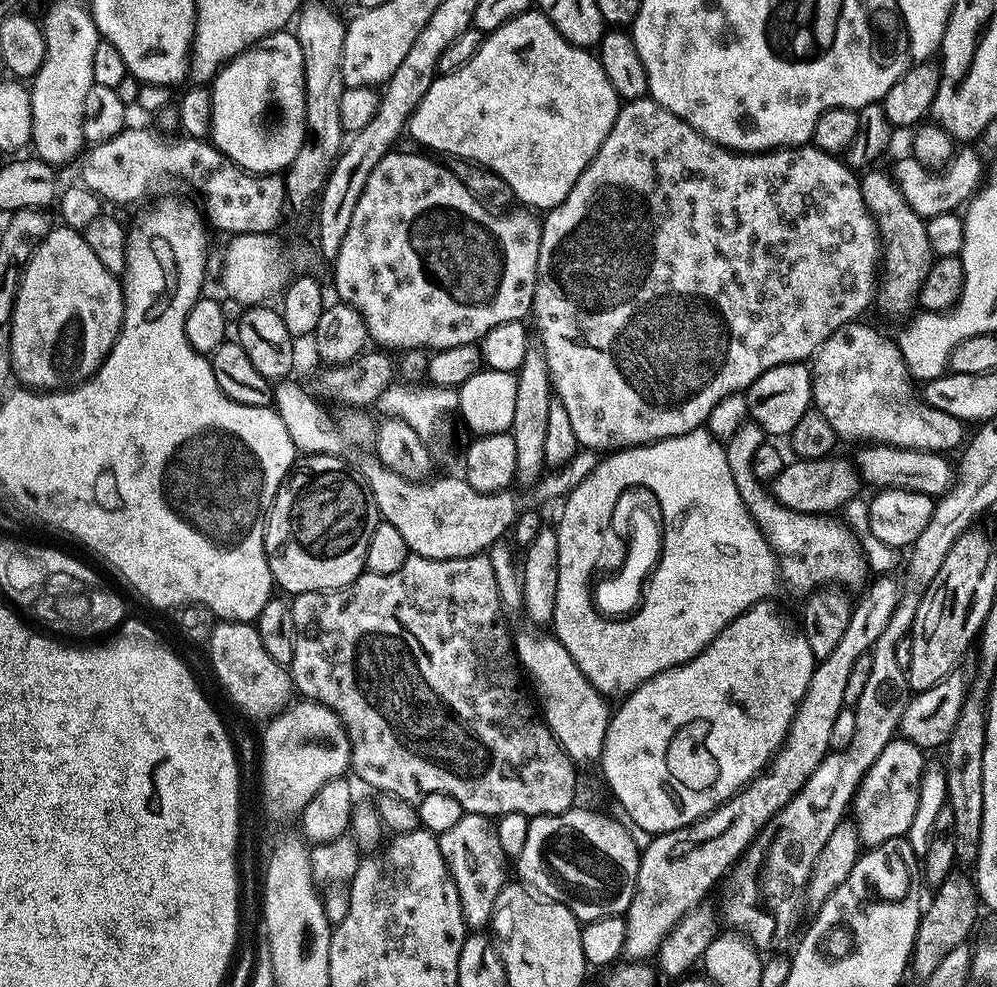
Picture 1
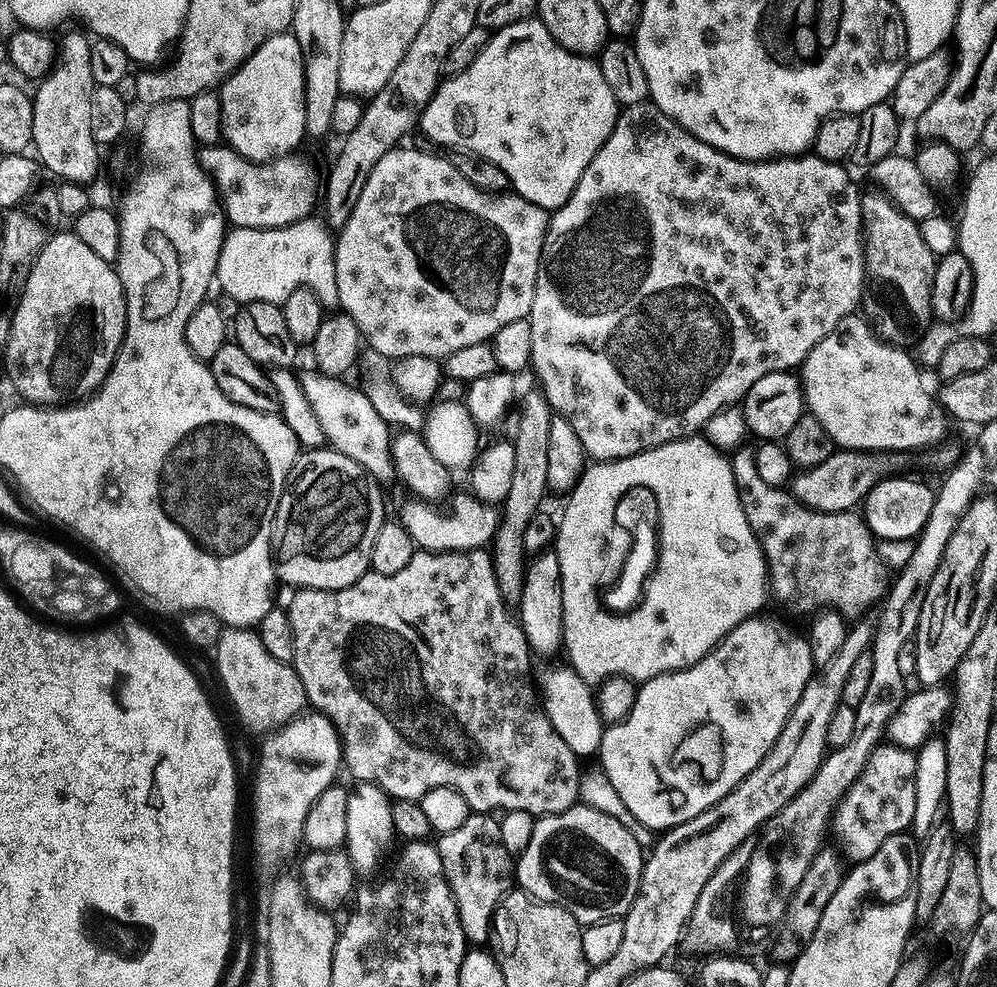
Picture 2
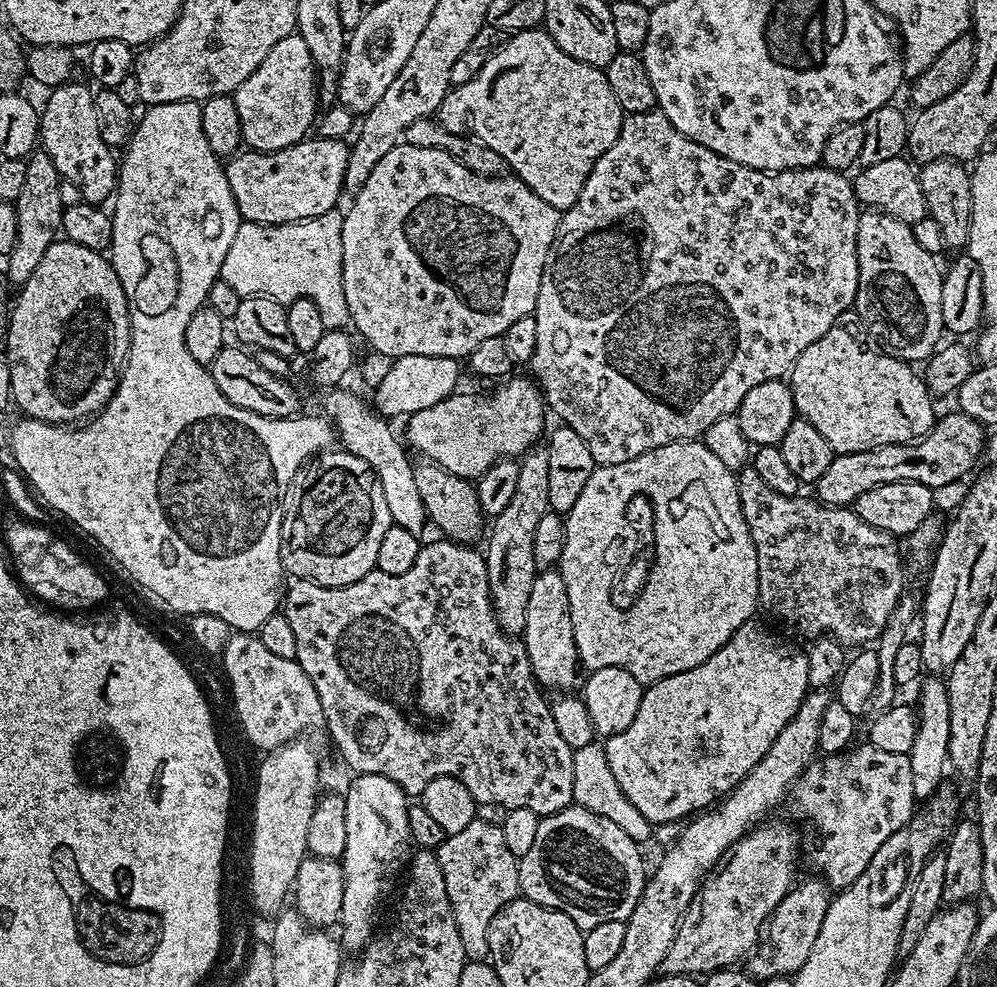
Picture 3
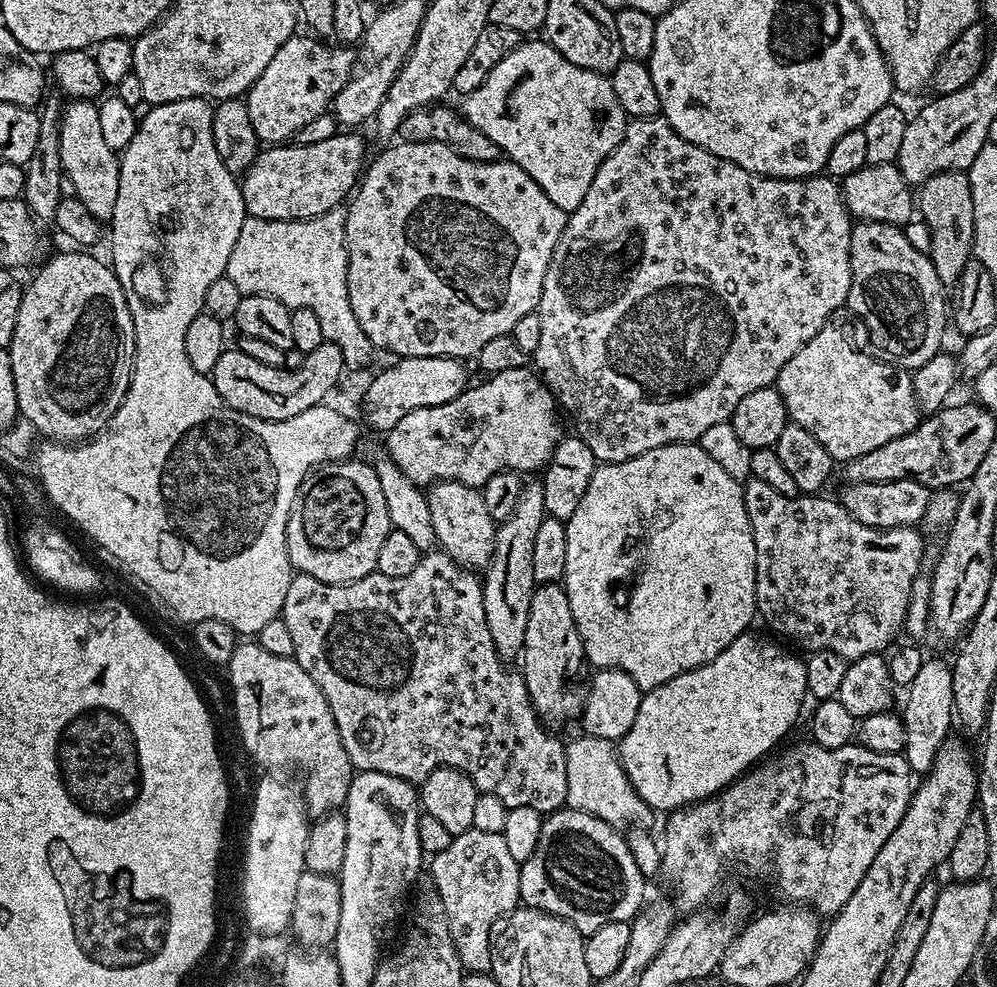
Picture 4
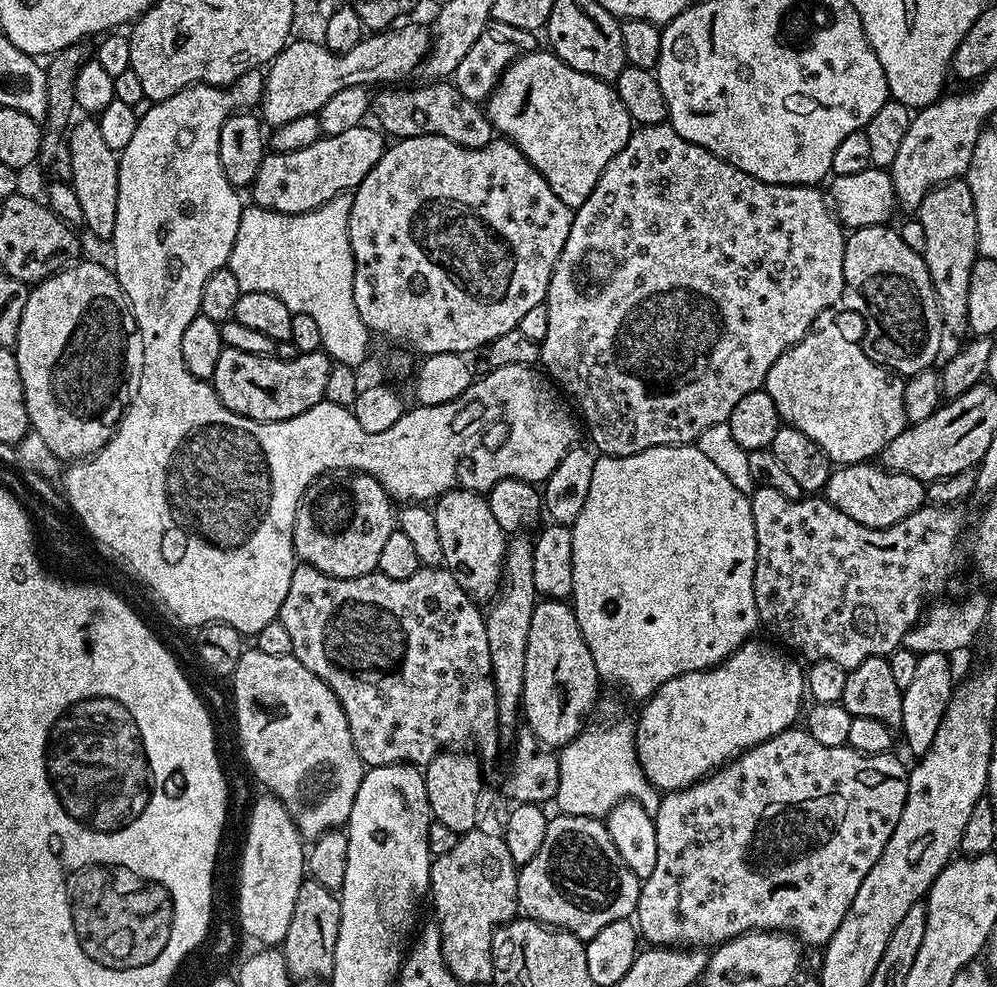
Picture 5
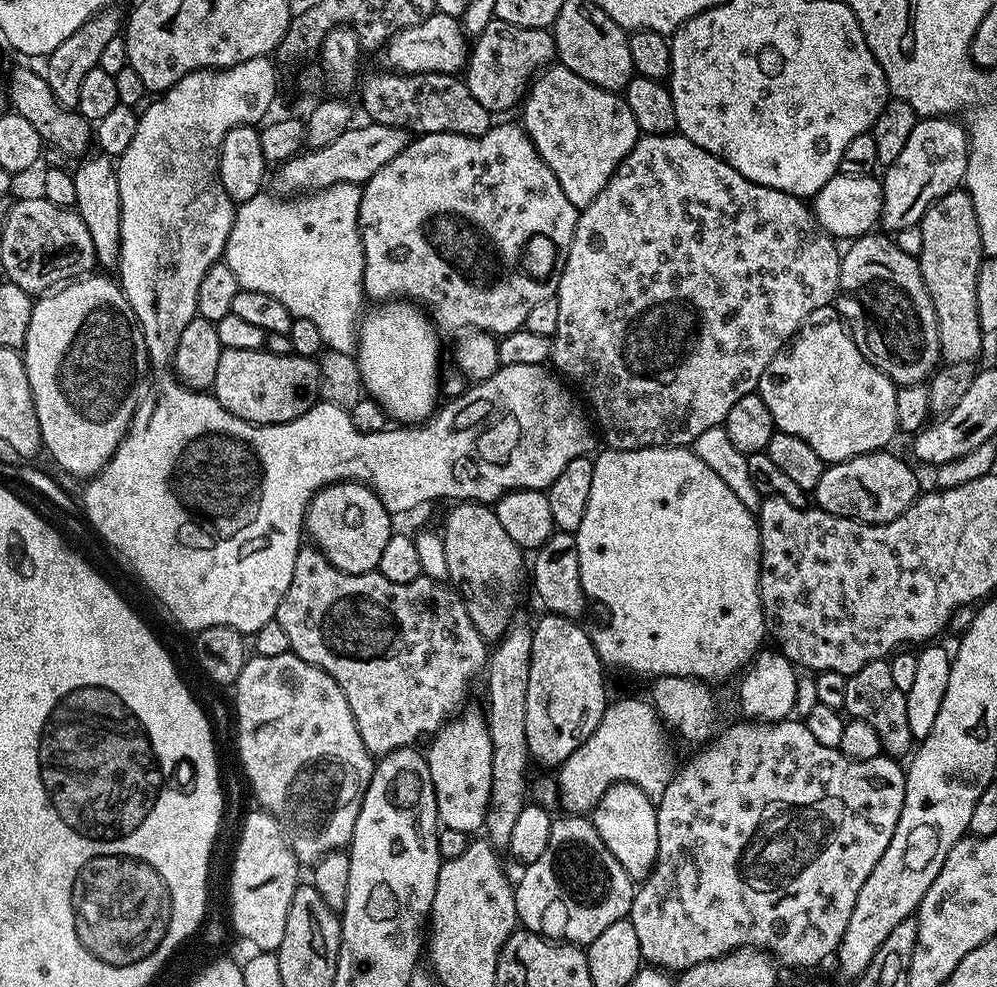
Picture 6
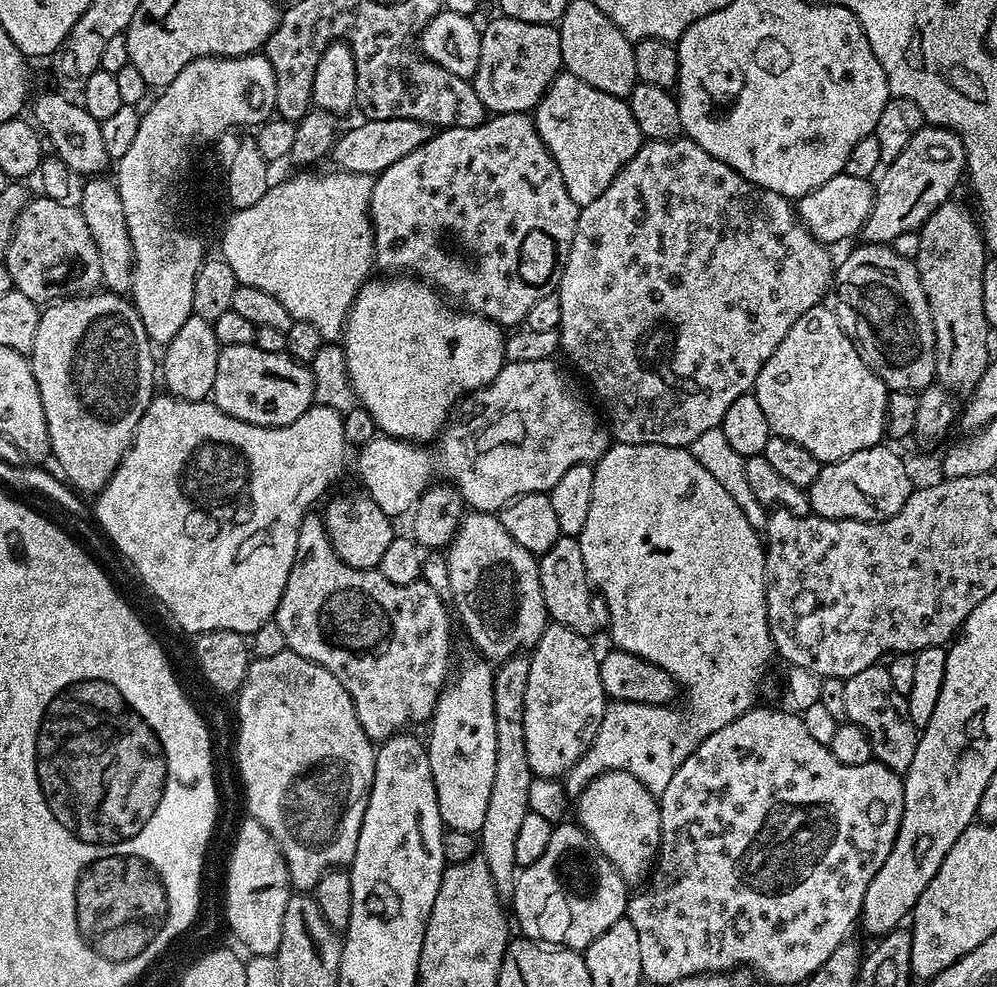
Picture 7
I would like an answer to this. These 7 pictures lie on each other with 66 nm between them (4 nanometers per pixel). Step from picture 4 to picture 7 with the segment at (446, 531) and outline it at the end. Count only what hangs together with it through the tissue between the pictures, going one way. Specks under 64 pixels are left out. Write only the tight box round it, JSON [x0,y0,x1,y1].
[446,511,550,662]

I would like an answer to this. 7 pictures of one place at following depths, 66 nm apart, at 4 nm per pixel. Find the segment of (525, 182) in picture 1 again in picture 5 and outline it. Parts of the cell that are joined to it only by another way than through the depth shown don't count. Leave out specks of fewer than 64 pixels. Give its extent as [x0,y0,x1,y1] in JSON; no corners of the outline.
[486,50,634,210]

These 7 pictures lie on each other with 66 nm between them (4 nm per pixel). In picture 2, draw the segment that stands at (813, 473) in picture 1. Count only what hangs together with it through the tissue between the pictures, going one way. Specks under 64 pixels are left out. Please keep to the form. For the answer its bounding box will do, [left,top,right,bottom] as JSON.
[790,450,906,512]

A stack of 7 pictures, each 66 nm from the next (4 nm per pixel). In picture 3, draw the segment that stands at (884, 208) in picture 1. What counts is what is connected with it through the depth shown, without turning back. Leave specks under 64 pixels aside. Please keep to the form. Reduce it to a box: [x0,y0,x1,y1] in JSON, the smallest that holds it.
[855,210,946,362]

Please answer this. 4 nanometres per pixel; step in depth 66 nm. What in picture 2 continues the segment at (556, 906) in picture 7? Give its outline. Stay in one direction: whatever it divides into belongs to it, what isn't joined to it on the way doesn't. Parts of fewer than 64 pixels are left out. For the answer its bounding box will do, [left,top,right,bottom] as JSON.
[514,806,646,926]

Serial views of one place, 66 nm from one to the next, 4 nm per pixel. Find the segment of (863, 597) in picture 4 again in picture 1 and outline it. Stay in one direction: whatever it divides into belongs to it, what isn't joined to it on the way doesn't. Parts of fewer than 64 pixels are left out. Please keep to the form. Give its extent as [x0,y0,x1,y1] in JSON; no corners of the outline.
[726,422,868,598]

